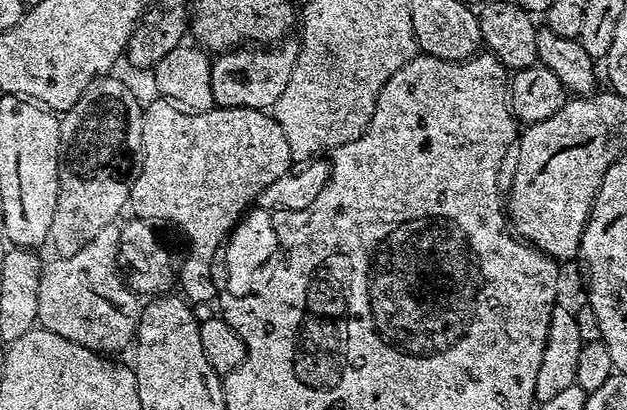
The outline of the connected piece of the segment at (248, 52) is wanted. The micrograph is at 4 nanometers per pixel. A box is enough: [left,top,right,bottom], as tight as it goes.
[212,40,299,110]

